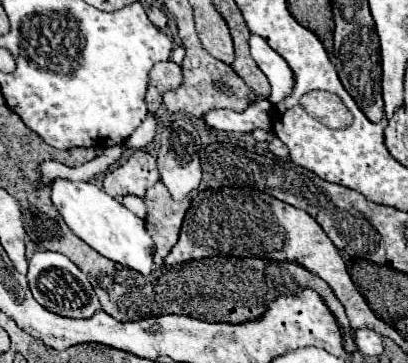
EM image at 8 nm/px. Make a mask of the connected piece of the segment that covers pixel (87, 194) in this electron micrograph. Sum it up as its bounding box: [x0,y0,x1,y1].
[51,178,155,276]

